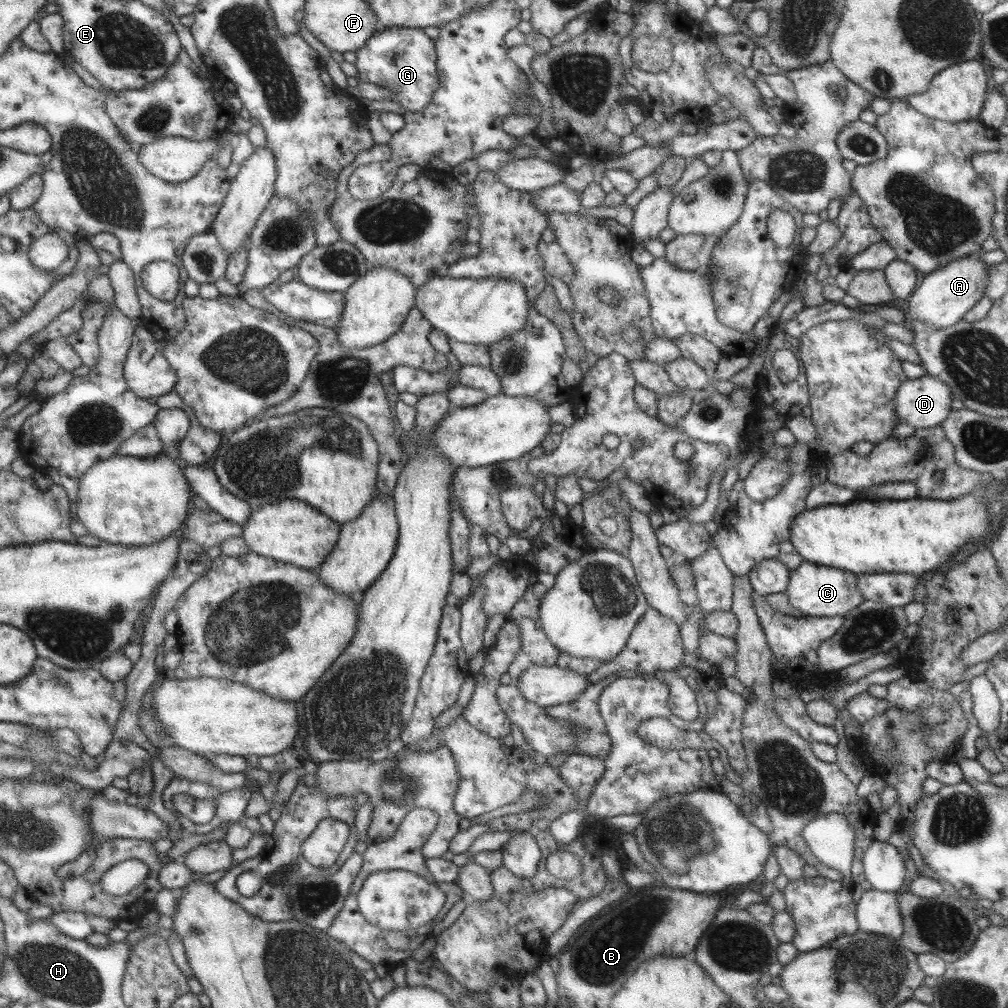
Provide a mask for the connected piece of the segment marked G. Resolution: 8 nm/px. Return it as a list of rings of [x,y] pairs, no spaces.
[[[390,26],[379,28],[366,44],[356,52],[356,62],[358,70],[358,81],[380,85],[390,91],[389,100],[399,103],[405,111],[418,113],[431,102],[432,95],[439,86],[439,76],[436,66],[436,43],[419,28],[404,28]]]

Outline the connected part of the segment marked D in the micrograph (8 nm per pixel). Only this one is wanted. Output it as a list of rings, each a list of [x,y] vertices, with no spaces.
[[[925,375],[916,380],[906,380],[896,391],[896,412],[900,416],[900,423],[910,424],[914,429],[928,429],[942,424],[952,411],[954,396],[948,385],[939,379]]]

